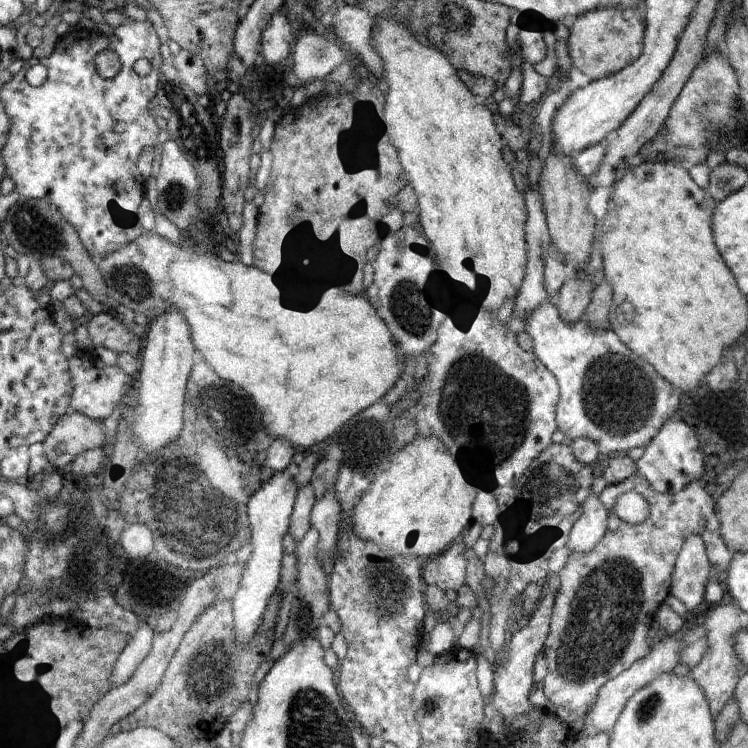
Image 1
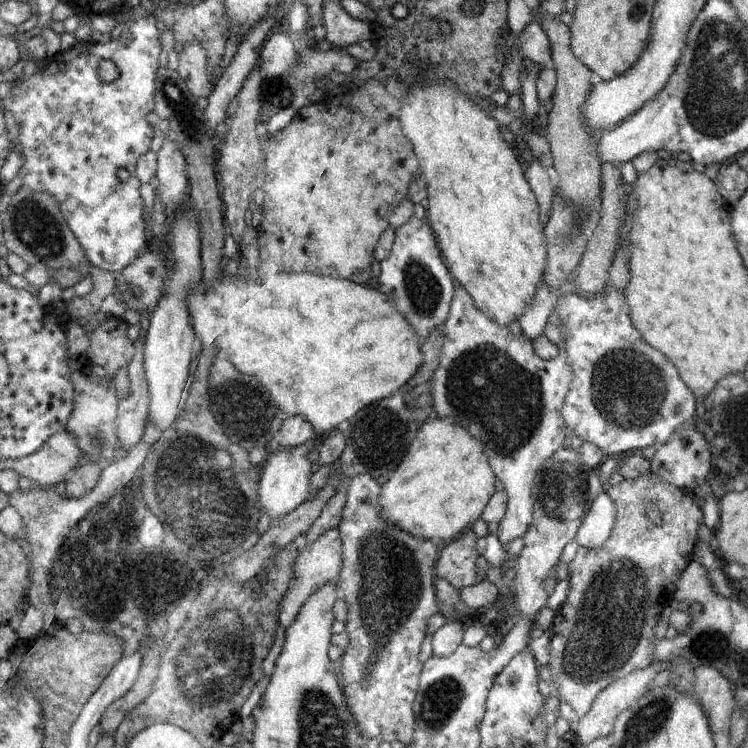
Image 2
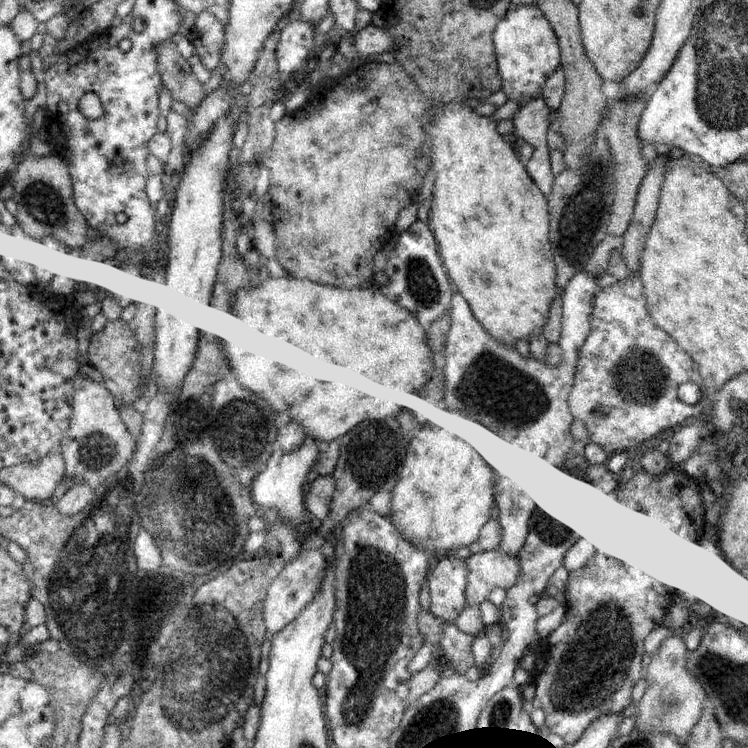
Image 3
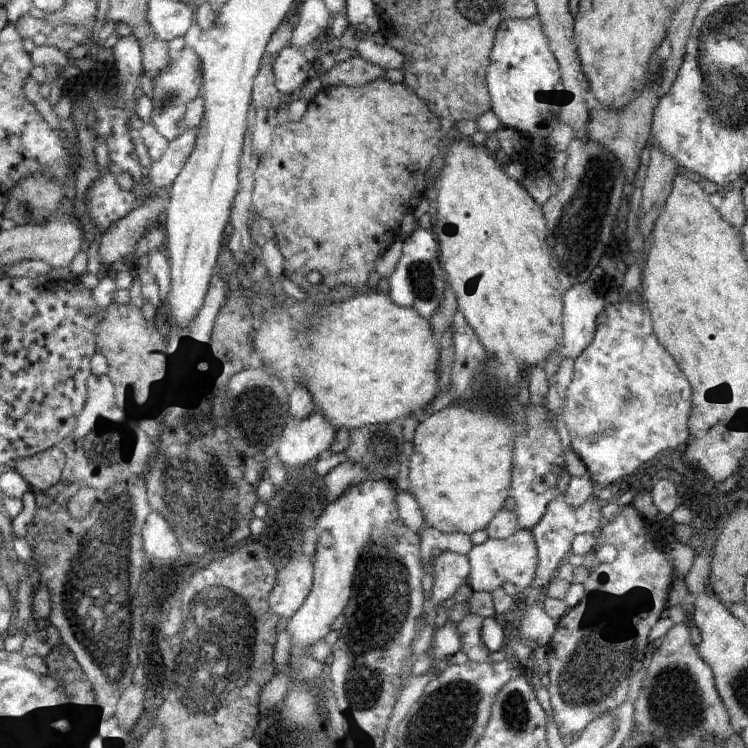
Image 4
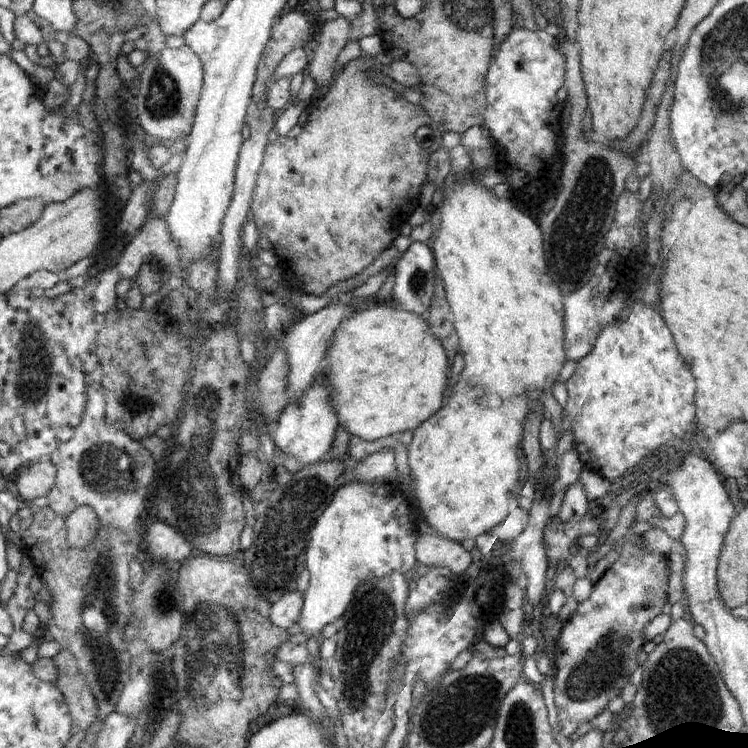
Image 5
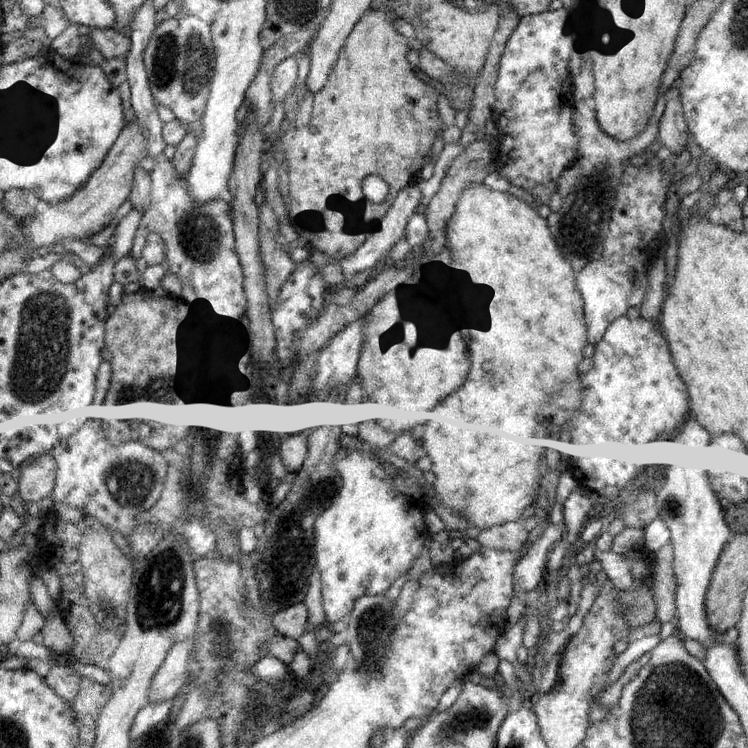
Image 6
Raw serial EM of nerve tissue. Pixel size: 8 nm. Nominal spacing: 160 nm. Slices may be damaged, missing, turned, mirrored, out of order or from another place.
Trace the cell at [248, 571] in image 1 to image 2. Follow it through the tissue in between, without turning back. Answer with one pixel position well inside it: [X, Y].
[285, 484]

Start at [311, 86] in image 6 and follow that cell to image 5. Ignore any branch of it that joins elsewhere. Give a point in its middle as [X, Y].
[335, 35]

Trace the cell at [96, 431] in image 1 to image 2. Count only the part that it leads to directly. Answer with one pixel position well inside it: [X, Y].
[60, 455]

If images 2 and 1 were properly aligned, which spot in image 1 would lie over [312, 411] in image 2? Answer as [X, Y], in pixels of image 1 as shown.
[307, 419]

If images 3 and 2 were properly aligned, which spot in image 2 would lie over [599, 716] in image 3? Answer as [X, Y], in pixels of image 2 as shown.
[611, 694]

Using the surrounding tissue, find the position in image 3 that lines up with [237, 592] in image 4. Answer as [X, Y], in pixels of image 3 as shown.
[231, 603]

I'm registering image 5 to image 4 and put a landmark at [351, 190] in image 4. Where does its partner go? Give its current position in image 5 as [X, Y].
[345, 199]

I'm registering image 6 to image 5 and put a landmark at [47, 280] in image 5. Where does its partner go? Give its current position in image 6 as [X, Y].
[53, 266]

